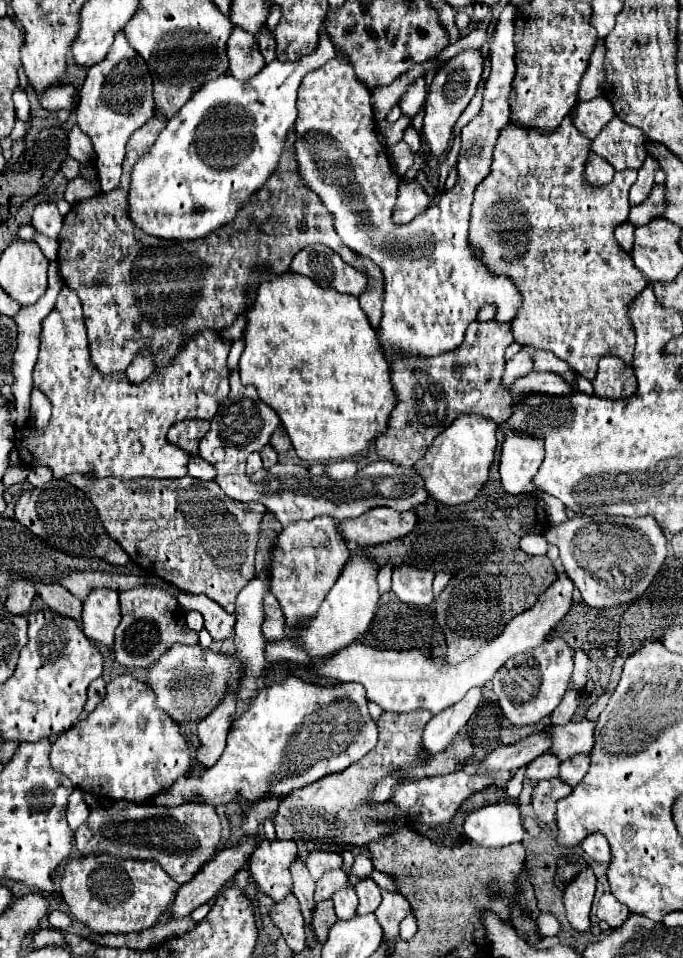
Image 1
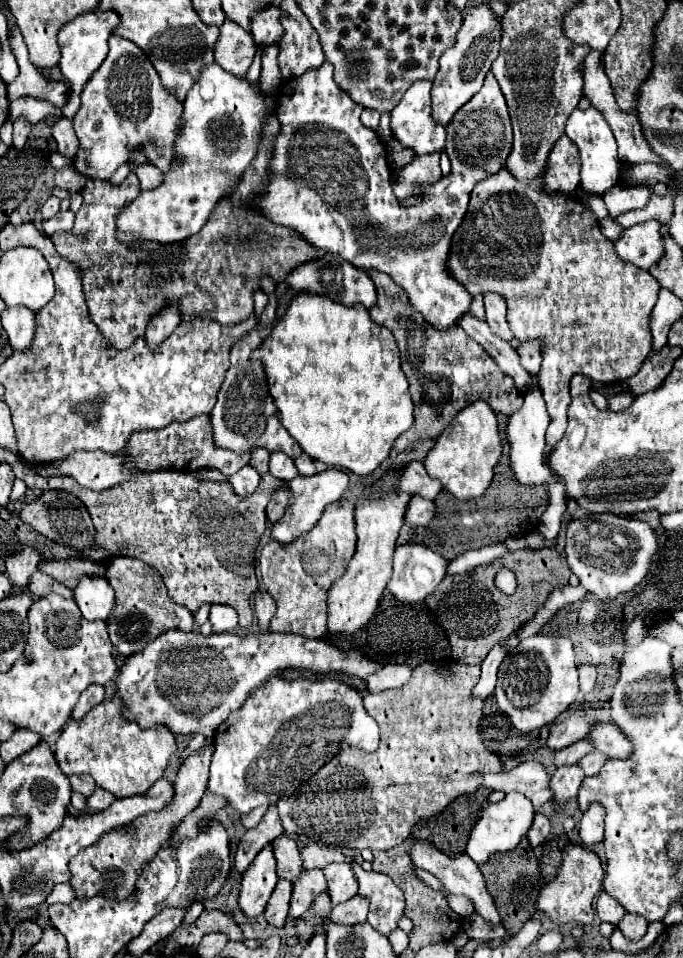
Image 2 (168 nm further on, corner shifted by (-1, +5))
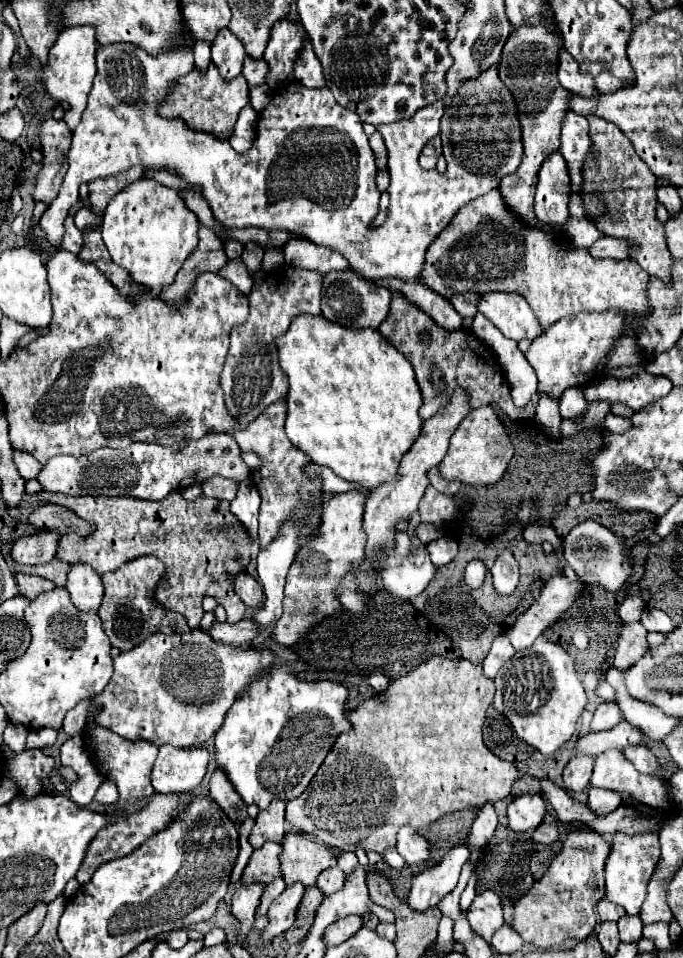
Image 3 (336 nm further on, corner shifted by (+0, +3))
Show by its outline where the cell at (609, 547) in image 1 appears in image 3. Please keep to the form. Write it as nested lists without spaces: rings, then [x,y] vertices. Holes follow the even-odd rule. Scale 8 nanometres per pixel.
[[[594,520],[580,522],[576,528],[570,530],[570,534],[562,542],[564,542],[566,562],[574,568],[574,572],[582,574],[584,582],[588,584],[600,584],[606,590],[616,592],[632,574],[632,566],[628,562],[628,550],[624,548],[624,538],[616,536],[608,528],[596,524]]]

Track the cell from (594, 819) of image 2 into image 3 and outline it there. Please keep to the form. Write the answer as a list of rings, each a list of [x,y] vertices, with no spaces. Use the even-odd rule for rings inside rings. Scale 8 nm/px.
[[[590,788],[588,790],[588,806],[596,814],[614,812],[620,804],[622,804],[622,796],[614,790],[604,790],[604,788]]]

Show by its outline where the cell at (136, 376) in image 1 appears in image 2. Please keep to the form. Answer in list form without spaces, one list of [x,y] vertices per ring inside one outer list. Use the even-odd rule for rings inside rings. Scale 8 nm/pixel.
[[[169,306],[165,310],[161,310],[147,326],[147,332],[145,332],[145,342],[149,348],[159,348],[167,338],[169,334],[179,326],[181,318],[179,318],[179,312],[177,308]]]

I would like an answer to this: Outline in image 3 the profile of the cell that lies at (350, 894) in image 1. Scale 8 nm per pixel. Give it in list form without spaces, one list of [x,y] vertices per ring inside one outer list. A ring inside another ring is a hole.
[[[332,866],[328,870],[322,870],[318,876],[316,886],[324,892],[324,894],[332,894],[336,890],[340,890],[344,886],[344,872],[338,866]]]

